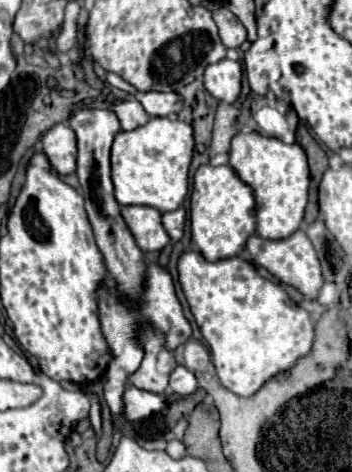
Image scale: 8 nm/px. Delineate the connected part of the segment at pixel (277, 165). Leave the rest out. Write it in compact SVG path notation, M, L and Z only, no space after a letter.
M237 133L231 141L229 165L253 189L257 201L257 235L265 239L285 239L303 221L309 189L307 155L299 143L285 145L275 137L259 133Z

